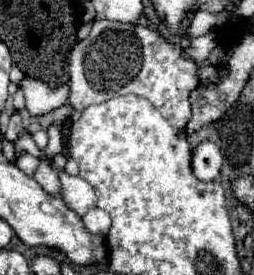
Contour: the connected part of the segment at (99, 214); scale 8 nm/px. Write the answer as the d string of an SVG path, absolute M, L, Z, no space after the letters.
M102 208L90 210L82 220L84 220L84 226L86 226L92 234L102 234L102 236L108 234L110 224L112 224L110 214L108 214L106 210L102 210Z

